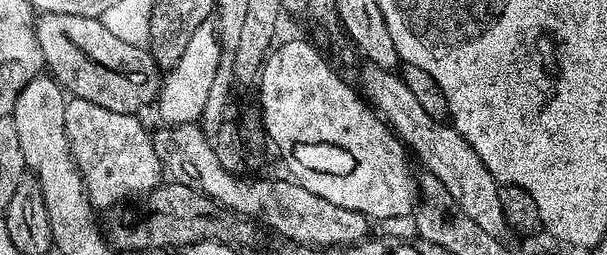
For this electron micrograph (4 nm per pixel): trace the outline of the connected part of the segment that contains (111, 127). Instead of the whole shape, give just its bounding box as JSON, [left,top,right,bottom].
[65,97,161,209]

